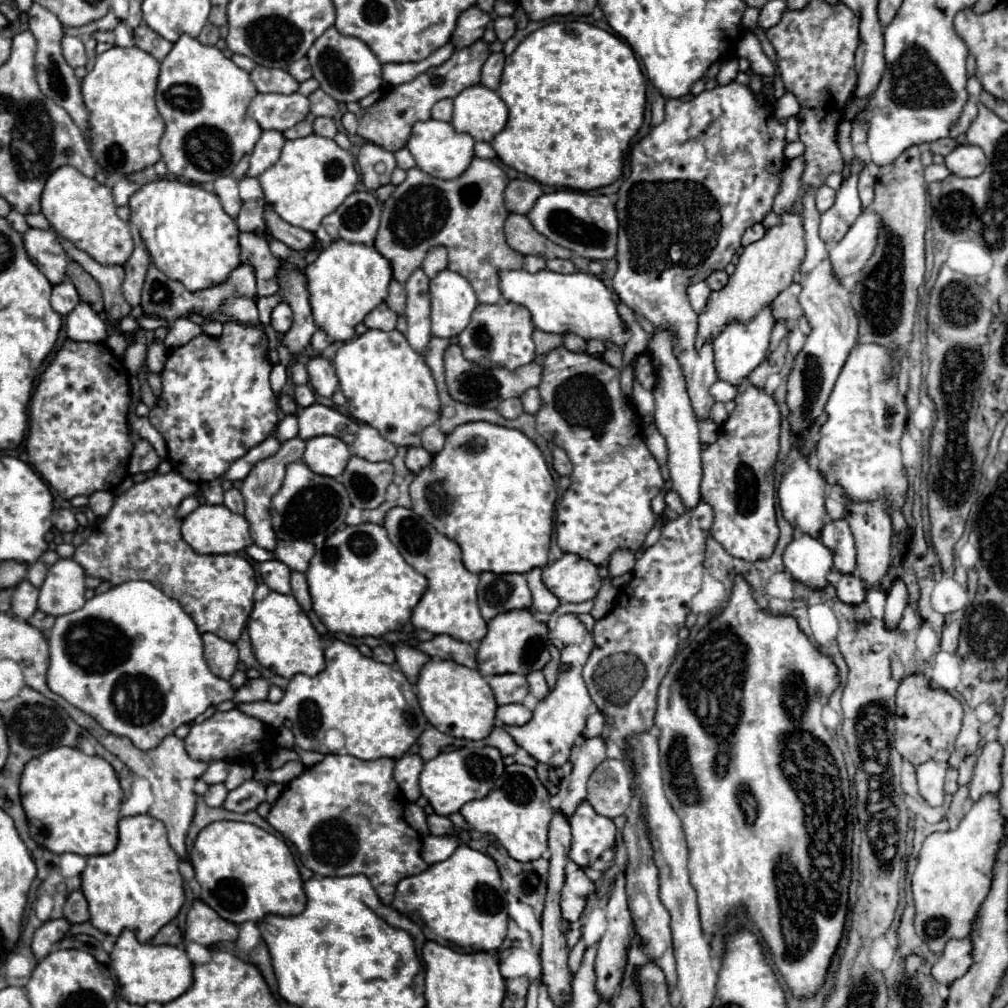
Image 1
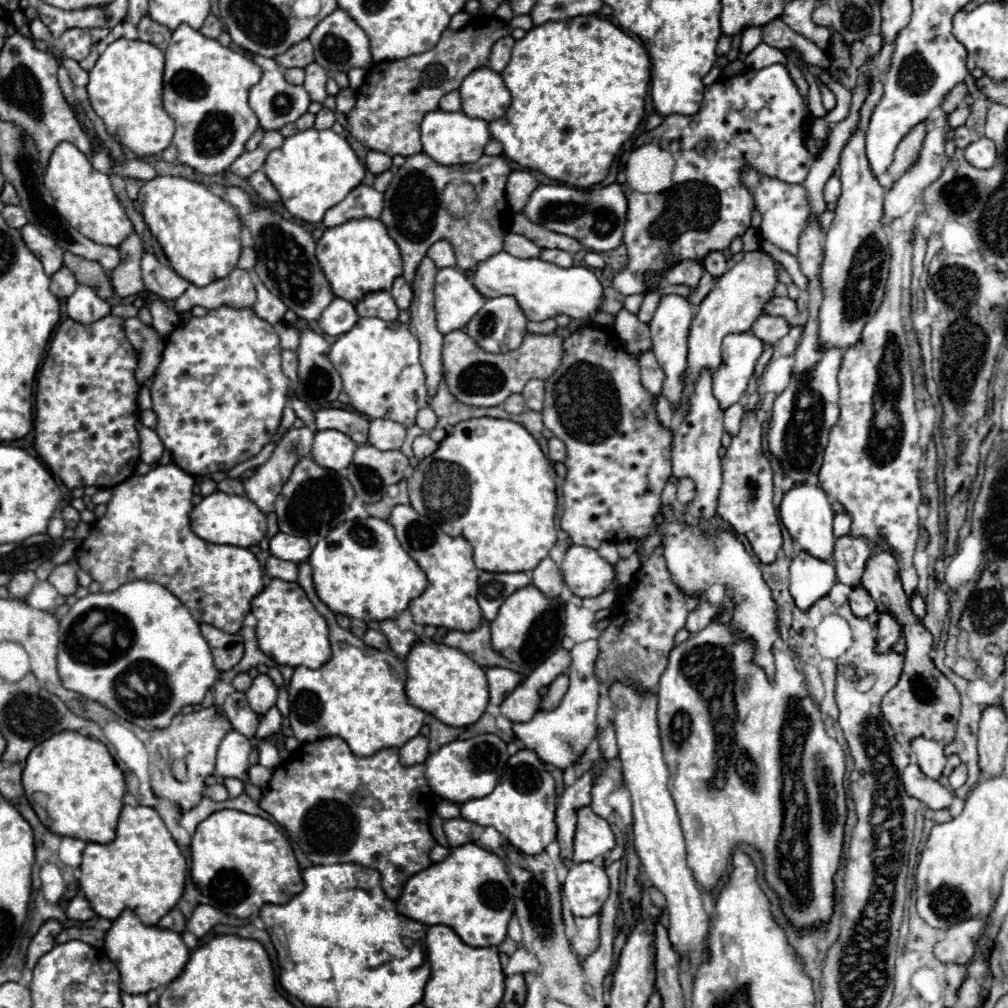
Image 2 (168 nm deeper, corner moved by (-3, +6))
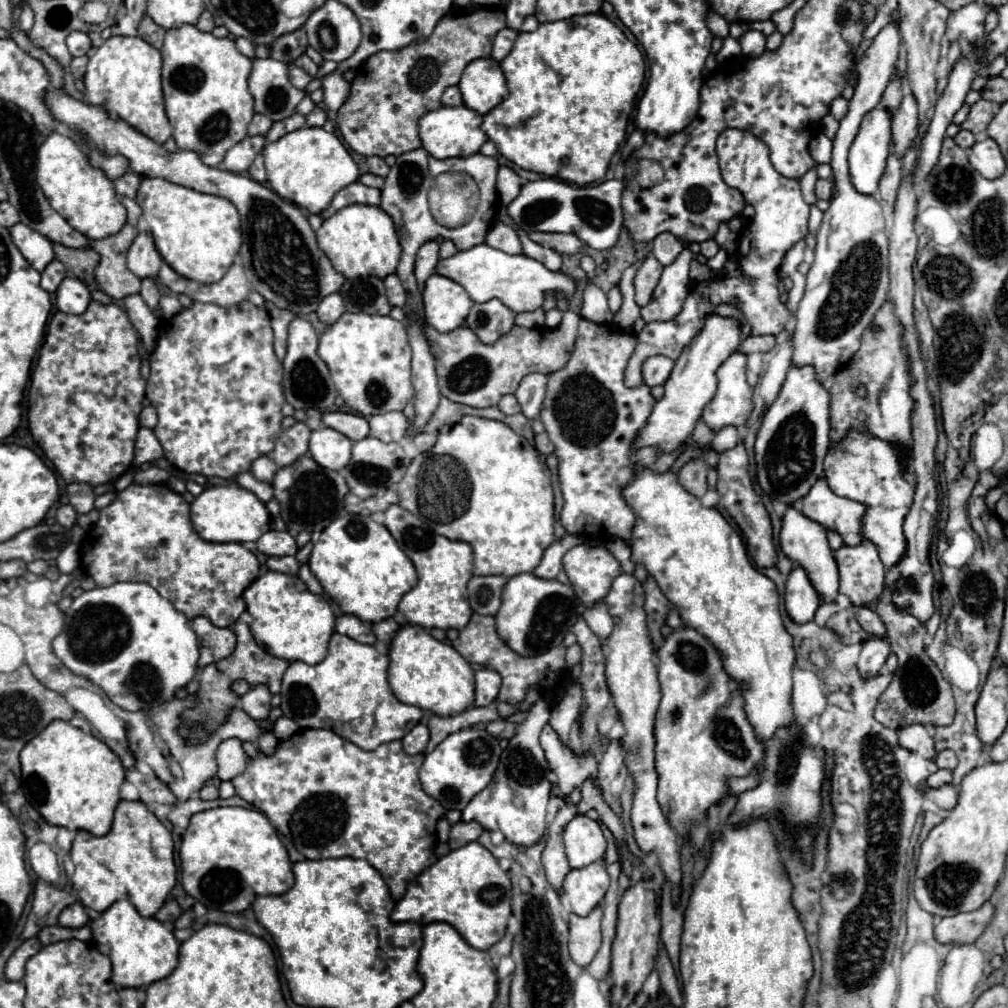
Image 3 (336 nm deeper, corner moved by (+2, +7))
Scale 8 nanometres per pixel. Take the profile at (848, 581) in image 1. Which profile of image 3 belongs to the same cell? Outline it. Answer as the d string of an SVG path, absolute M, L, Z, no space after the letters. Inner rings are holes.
M859 606L857 610L857 622L863 626L863 630L867 630L869 634L875 636L885 636L885 624L881 622L881 618L877 616L875 610L871 610L869 606Z

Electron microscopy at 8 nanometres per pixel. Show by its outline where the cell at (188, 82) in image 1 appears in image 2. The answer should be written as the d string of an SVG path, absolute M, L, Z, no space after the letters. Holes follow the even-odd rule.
M186 23L172 31L164 57L164 109L176 121L172 145L178 147L178 161L204 175L226 171L234 159L244 153L246 141L258 127L256 113L248 105L248 91L260 81L260 67L256 67L256 63L252 59L246 59L242 53L230 47L222 47L216 39L204 37L200 31L194 31Z

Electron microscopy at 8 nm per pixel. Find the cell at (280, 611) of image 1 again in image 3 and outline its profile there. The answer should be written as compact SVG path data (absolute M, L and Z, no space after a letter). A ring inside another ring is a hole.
M269 570L243 592L243 600L247 604L247 612L253 616L251 634L255 642L259 642L259 646L263 646L269 654L275 654L275 658L319 664L327 656L335 614L331 604L321 596L311 594L297 576Z

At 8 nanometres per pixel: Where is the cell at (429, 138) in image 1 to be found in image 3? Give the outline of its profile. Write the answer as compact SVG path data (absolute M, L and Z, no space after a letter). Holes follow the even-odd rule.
M441 106L433 112L427 112L423 118L419 118L419 136L421 136L423 148L433 158L439 158L439 160L477 154L483 142L487 142L487 134L481 130L481 120L483 120L481 114L465 106L457 106L457 108Z

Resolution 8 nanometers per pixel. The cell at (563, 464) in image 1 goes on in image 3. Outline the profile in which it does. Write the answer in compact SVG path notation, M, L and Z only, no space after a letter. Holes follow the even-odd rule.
M545 432L535 436L535 448L537 448L543 456L549 456L549 454L553 454L553 452L555 452L555 446L551 444L551 440L549 440L549 436L547 436Z

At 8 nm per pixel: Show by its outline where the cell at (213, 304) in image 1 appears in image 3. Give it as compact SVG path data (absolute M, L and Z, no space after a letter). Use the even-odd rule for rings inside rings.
M139 234L129 248L127 268L139 278L157 278L161 266L161 254L157 252L149 234Z

